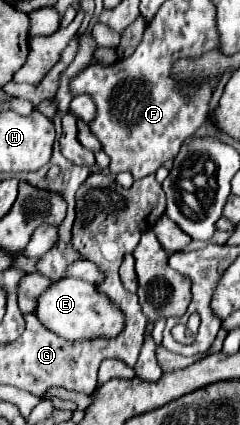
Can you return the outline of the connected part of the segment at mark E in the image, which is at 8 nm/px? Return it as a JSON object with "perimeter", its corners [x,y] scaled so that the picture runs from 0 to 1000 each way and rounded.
{"perimeter":[[[267,652],[208,671],[208,680],[167,699],[150,746],[200,769],[208,779],[242,784],[275,802],[367,802],[367,798],[475,798],[508,784],[525,755],[517,736],[383,666],[342,656]]]}

